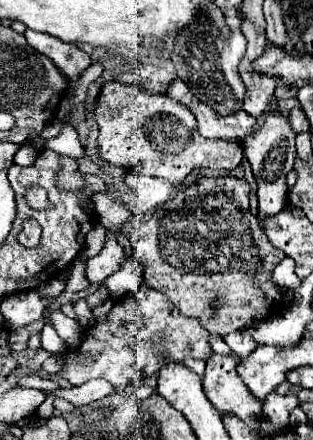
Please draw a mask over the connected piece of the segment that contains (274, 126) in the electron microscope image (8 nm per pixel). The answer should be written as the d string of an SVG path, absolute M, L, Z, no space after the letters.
M272 108L272 112L266 116L266 122L260 130L250 132L244 138L244 156L248 158L252 172L258 182L258 220L264 228L264 220L268 216L278 214L284 204L288 202L288 186L286 186L286 174L292 170L294 158L296 158L296 146L294 146L296 132L292 130L288 118L280 114L278 108Z

